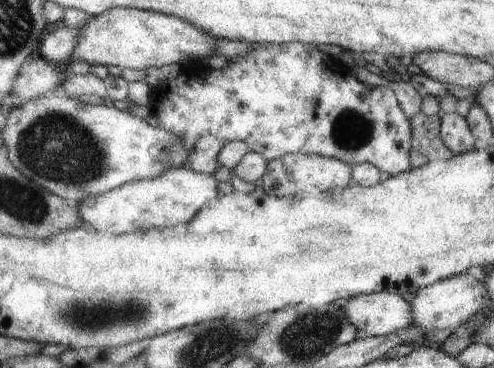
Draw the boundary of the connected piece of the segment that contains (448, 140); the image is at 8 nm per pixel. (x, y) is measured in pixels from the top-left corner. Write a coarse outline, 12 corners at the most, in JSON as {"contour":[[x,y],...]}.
{"contour":[[447,113],[441,137],[454,154],[476,149],[466,117]]}

